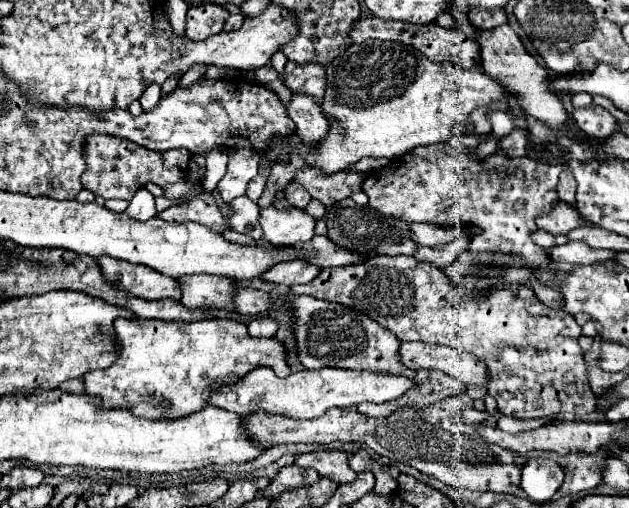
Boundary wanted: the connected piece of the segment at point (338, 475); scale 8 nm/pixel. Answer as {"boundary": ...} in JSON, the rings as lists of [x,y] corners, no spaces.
{"boundary":[[[317,451],[297,455],[295,465],[313,467],[319,471],[321,477],[329,477],[339,485],[351,483],[357,477],[357,473],[353,473],[349,467],[349,455],[343,451]]]}

